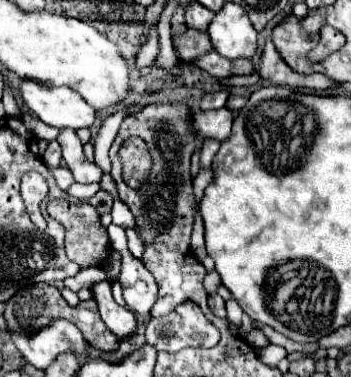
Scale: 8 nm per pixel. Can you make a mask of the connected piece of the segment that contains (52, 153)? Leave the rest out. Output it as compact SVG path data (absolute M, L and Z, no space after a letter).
M50 142L44 156L42 156L44 164L50 166L50 168L58 168L62 164L62 152L60 152L60 146L56 142Z

